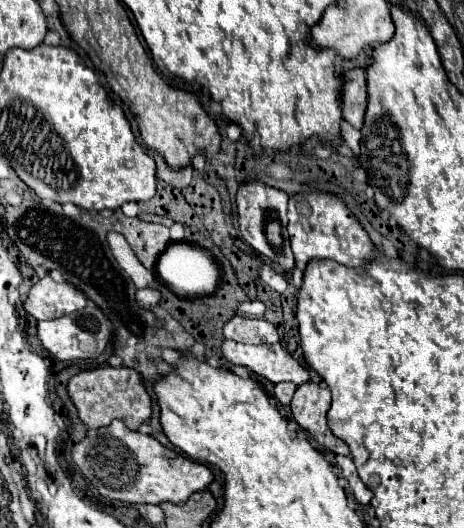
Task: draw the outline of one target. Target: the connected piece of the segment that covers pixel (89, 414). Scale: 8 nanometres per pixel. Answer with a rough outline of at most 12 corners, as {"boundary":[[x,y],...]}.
{"boundary":[[98,367],[68,381],[80,419],[100,429],[152,417],[142,375]]}

